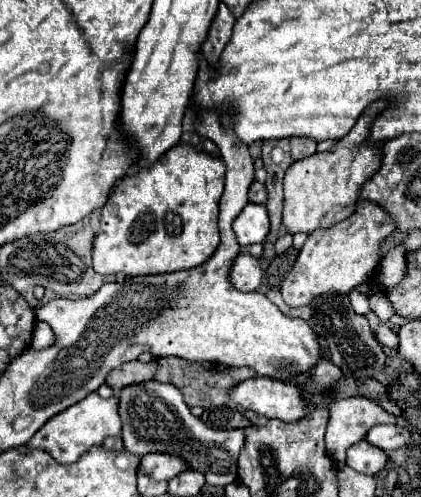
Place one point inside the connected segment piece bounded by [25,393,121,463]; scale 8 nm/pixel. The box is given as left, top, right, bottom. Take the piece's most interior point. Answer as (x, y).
(85, 425)

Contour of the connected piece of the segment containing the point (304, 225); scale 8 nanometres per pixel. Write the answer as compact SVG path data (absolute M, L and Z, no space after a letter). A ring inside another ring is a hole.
M367 111L367 115L363 115L363 119L359 119L359 123L355 123L355 127L329 151L315 153L287 169L283 179L283 225L289 235L309 235L315 229L329 229L353 213L363 179L379 165L379 159L375 159L379 147L359 147L367 137L367 123L371 123L371 111Z

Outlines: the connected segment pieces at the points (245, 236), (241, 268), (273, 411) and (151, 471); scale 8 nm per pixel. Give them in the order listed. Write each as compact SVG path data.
M247 203L243 213L233 223L233 231L239 239L239 245L251 245L251 243L263 243L269 235L269 213L265 205Z
M241 251L239 259L235 261L235 267L231 269L231 283L235 283L235 289L257 291L261 277L263 277L263 273L259 267L259 259Z
M247 379L227 391L227 397L241 409L251 409L269 419L295 421L307 415L303 399L299 399L297 385L275 379Z
M145 455L139 463L139 473L153 481L169 481L185 469L183 459L173 459L171 455Z

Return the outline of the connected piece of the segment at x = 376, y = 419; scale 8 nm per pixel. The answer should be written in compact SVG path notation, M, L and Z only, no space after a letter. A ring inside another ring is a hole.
M367 397L335 399L331 401L331 415L325 433L325 445L331 459L345 465L345 451L351 443L363 441L373 425L393 425L395 415Z

